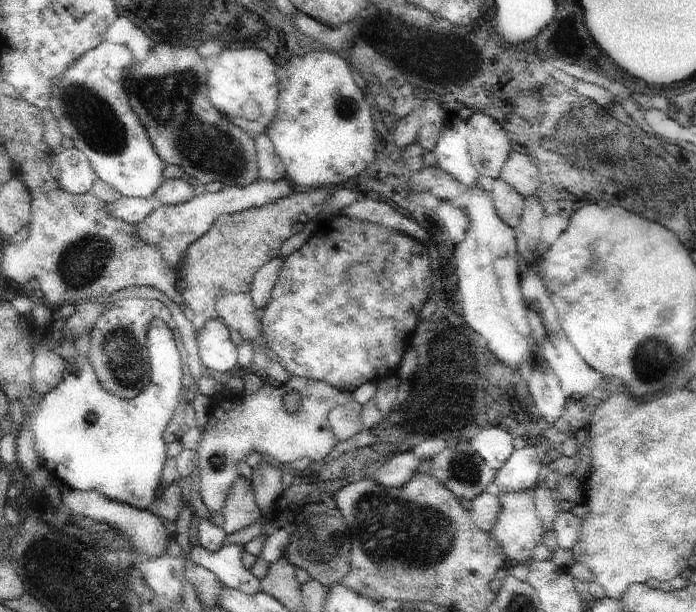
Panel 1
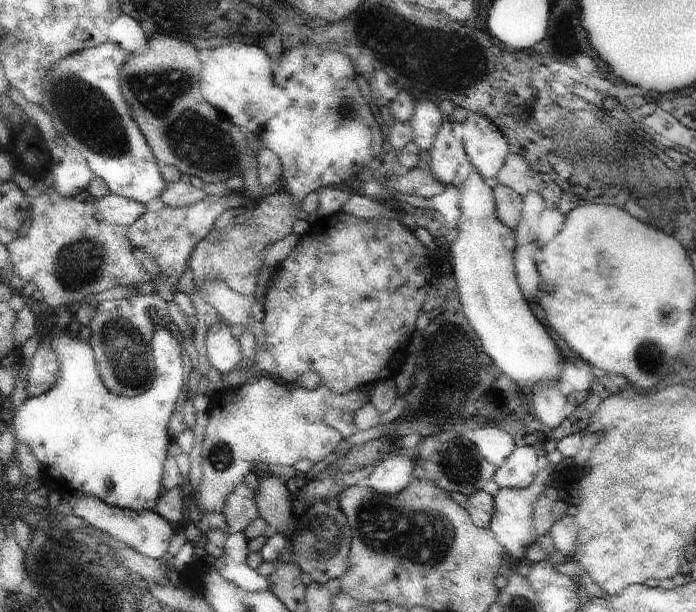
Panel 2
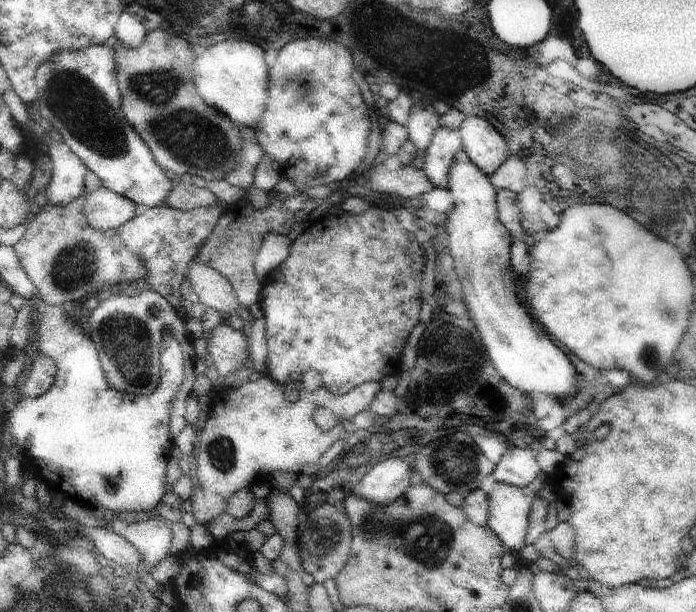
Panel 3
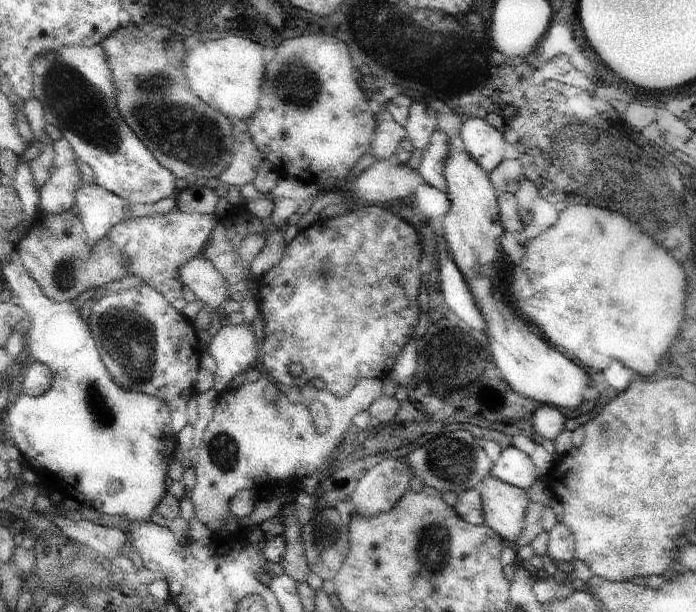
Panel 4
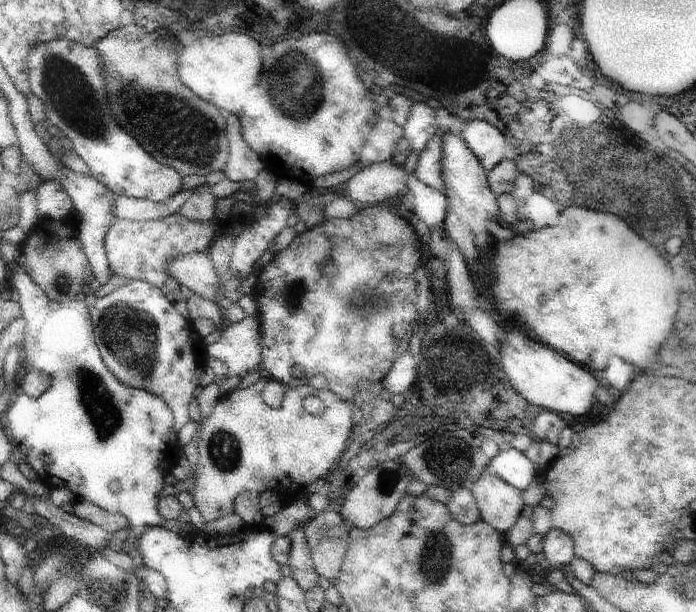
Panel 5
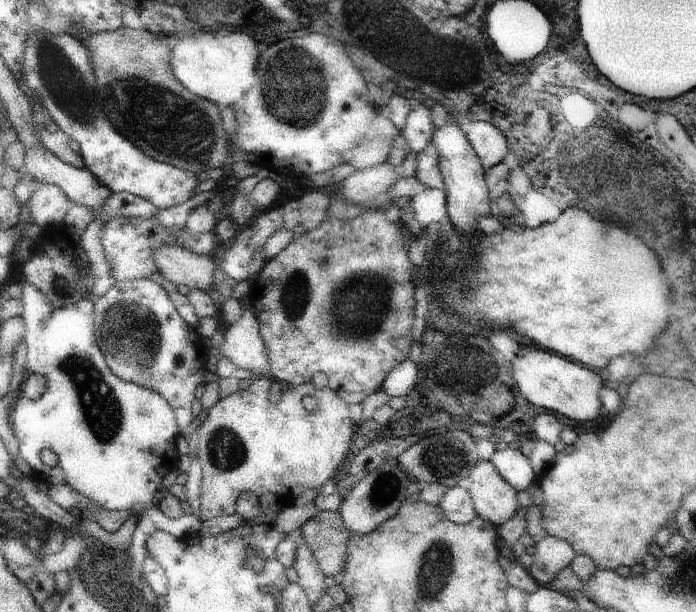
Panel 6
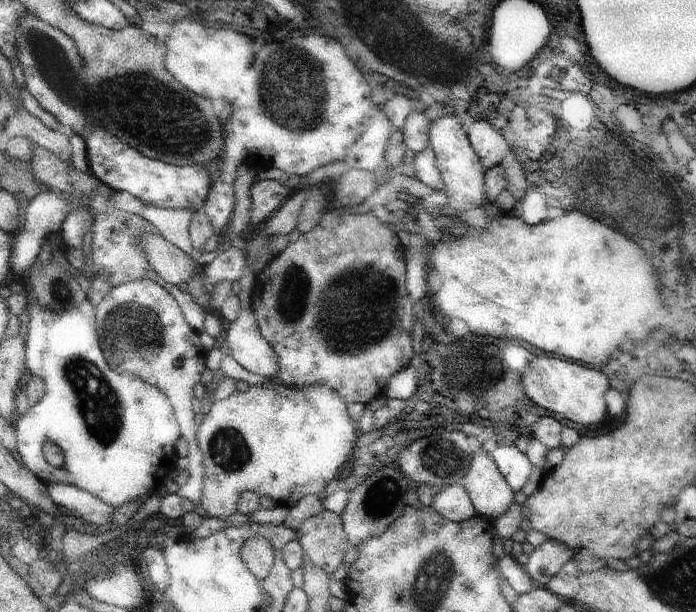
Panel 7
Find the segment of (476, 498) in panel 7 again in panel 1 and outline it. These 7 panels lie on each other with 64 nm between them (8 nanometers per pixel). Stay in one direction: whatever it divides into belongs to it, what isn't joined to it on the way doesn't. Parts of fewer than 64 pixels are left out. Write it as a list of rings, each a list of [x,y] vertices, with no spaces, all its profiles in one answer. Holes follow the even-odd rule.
[[[533,489],[511,491],[498,495],[502,500],[502,509],[497,514],[497,522],[493,524],[490,533],[501,543],[503,552],[511,564],[527,565],[531,559],[531,553],[543,542],[543,526],[537,517],[537,508],[533,502]]]

